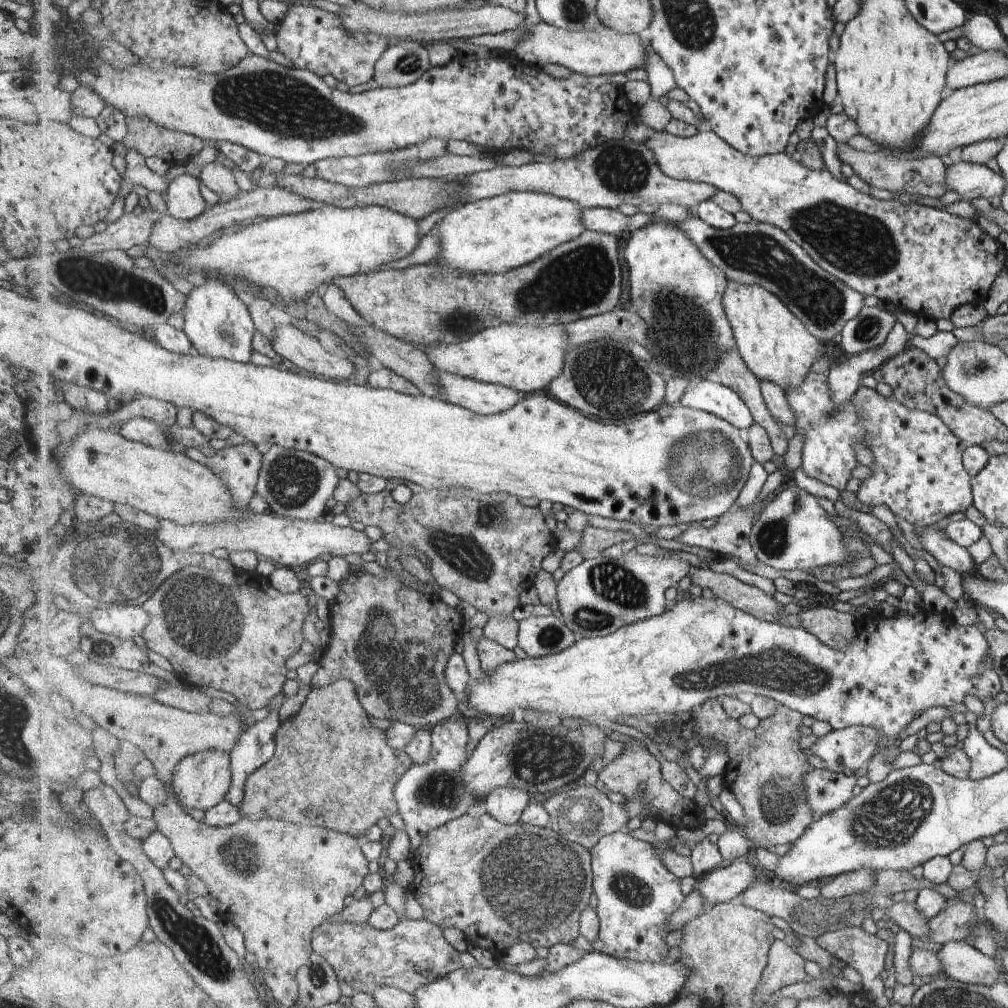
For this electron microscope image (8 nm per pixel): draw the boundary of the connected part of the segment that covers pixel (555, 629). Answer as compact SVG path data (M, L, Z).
M530 616L519 623L518 646L528 657L548 657L567 650L575 642L575 633L559 616Z

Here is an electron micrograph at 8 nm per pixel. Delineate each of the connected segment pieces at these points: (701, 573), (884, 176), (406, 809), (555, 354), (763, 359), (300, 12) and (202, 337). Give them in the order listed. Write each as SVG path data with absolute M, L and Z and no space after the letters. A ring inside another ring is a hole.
M698 568L692 580L694 584L701 588L711 589L715 596L733 603L758 619L783 624L787 627L794 625L803 627L801 613L794 618L793 615L785 612L785 605L780 606L775 598L729 574Z
M846 143L838 145L838 154L842 162L848 163L863 181L892 192L894 198L901 192L939 198L945 192L942 182L946 168L939 157L929 155L927 157L915 156L914 159L909 157L899 158L899 156L893 156L893 154L885 152L881 147L876 152L865 152L855 150Z
M459 717L447 719L432 727L432 757L422 765L414 765L399 779L396 786L395 796L399 803L397 812L410 836L413 855L418 854L422 840L432 830L466 815L471 806L479 804L476 796L466 789L463 776L463 769L471 760L473 746L467 728L469 726L465 719Z
M503 323L489 327L469 340L450 345L431 345L423 350L438 369L530 395L547 390L551 382L563 374L571 348L566 325L534 327Z
M729 280L727 290L723 295L723 304L730 318L739 352L759 380L777 383L784 388L785 392L801 386L810 370L818 365L824 349L822 342L811 334L808 326L787 306L787 303L767 287L758 284L744 285Z
M290 2L286 18L277 26L277 52L291 62L293 68L310 70L323 78L331 74L335 81L344 82L351 88L374 80L378 60L390 48L386 36L350 31L342 25L338 14L311 4Z
M205 275L205 282L194 286L186 295L184 330L195 346L195 351L215 358L248 363L253 353L253 336L256 326L247 299L239 290L222 281L221 277Z

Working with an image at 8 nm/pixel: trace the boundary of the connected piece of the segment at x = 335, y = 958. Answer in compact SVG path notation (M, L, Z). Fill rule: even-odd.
M422 919L402 920L389 930L379 930L370 922L352 923L349 921L327 922L314 930L312 945L322 957L325 957L335 968L341 980L344 980L356 992L369 994L379 986L392 986L415 995L418 989L438 981L461 968L461 954L445 940L443 929L434 922Z

